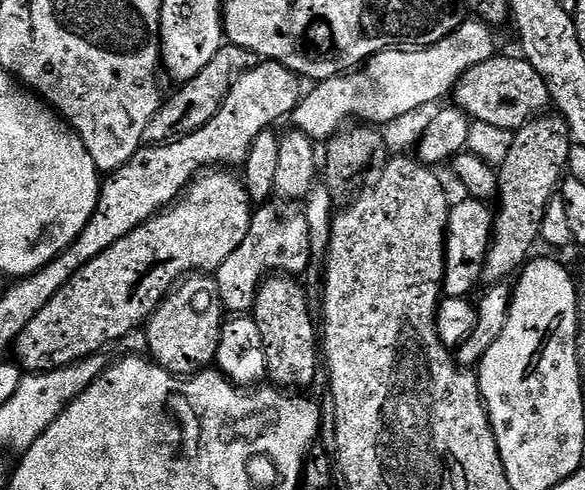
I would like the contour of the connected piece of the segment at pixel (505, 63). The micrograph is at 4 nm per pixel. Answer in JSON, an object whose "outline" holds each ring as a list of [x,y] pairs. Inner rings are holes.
{"outline":[[[494,55],[479,63],[479,67],[471,67],[464,73],[455,88],[455,105],[469,114],[473,121],[516,131],[522,129],[528,121],[542,116],[548,110],[545,108],[550,108],[551,98],[543,75],[539,75],[539,71],[535,71],[529,61],[520,56],[501,56]]]}

